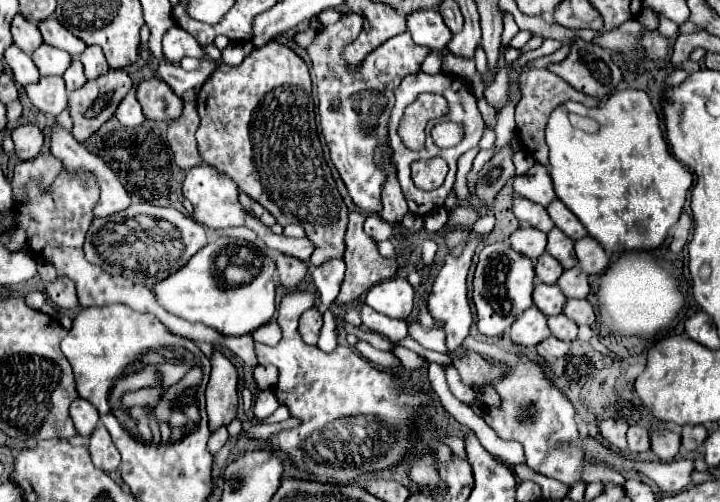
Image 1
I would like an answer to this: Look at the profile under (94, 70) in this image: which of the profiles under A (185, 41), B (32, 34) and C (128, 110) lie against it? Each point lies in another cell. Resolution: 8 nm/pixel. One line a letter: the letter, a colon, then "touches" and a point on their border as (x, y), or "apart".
A: apart
B: apart
C: apart

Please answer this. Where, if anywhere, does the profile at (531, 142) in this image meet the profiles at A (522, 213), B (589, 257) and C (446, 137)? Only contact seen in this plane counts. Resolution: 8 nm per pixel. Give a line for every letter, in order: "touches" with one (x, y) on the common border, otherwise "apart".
A: apart
B: apart
C: apart

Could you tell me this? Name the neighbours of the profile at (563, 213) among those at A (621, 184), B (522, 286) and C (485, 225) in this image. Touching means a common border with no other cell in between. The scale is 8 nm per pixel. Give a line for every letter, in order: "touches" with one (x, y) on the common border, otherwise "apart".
A: touches (574, 214)
B: apart
C: apart

